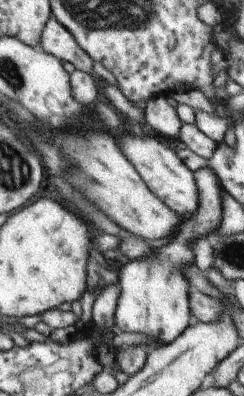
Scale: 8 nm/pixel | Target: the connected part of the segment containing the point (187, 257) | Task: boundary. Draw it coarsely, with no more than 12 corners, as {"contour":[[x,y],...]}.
{"contour":[[192,172],[199,208],[119,268],[114,324],[165,346],[189,325],[193,240],[221,223],[220,180]]}

